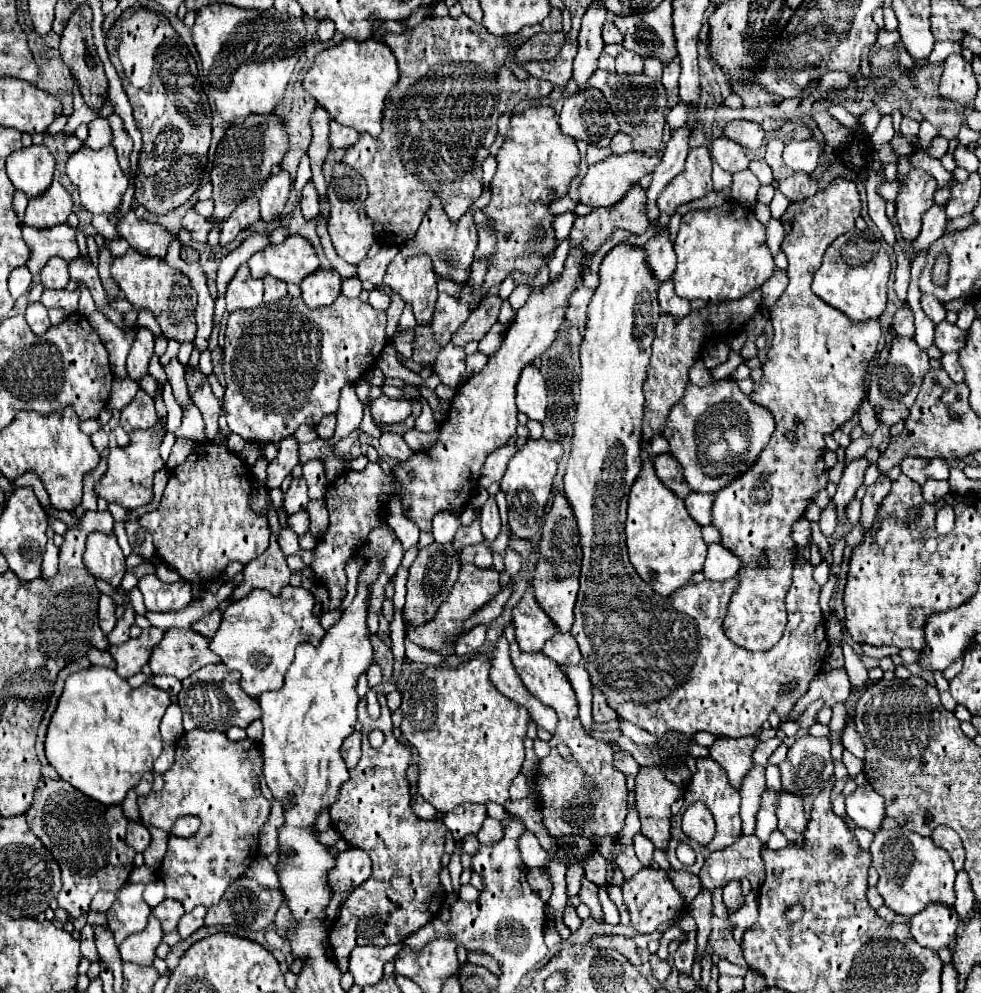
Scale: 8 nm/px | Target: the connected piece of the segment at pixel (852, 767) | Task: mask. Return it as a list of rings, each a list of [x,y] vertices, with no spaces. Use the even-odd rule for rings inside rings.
[[[844,750],[842,754],[842,762],[845,764],[848,774],[854,778],[859,772],[863,771],[864,762],[855,758],[848,750]]]

